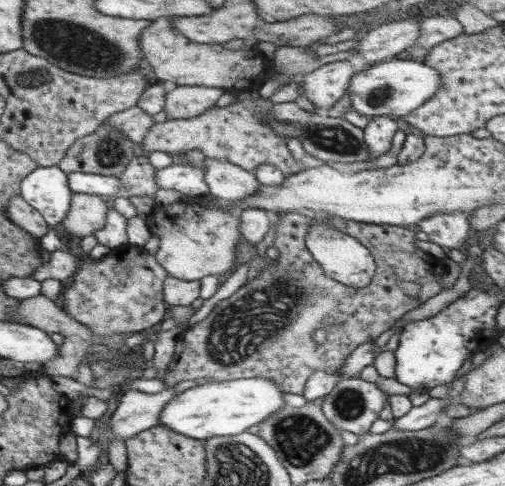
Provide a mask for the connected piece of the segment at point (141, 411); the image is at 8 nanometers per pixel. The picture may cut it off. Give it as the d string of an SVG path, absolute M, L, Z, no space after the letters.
M164 389L154 394L126 390L105 423L106 441L110 443L114 439L130 439L132 435L156 426L162 406L176 394L173 389Z

